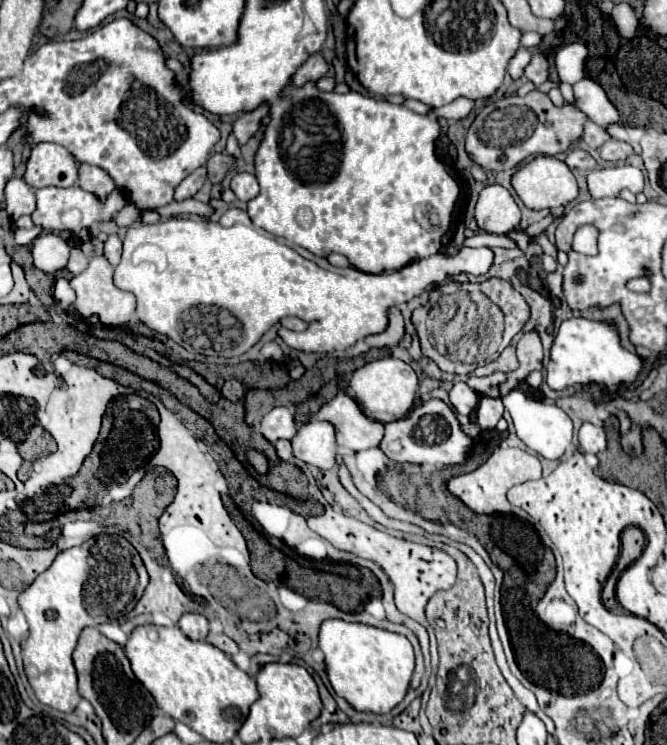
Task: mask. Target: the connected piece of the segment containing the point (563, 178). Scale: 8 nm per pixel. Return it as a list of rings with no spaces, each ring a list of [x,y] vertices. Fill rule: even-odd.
[[[535,157],[531,163],[527,163],[521,171],[517,171],[513,175],[513,189],[517,191],[517,195],[521,197],[521,201],[529,207],[529,209],[551,209],[551,207],[563,207],[569,205],[571,201],[577,199],[577,181],[575,175],[571,173],[571,169],[555,159],[555,157]]]

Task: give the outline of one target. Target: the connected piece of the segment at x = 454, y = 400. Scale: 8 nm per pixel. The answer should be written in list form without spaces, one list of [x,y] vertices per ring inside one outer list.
[[[457,381],[453,385],[453,389],[449,391],[449,399],[451,399],[451,405],[455,407],[455,411],[461,415],[473,415],[473,411],[479,407],[477,393],[473,389],[469,389],[469,385],[463,381]]]

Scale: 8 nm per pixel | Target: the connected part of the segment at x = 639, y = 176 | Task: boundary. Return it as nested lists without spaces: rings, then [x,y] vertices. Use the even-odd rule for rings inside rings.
[[[619,165],[611,169],[595,169],[587,175],[589,193],[593,199],[617,197],[623,189],[641,193],[645,185],[643,171],[633,165]]]

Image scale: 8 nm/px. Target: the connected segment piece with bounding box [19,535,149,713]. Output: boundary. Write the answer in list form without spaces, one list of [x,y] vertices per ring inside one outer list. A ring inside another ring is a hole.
[[[97,535],[61,551],[51,567],[19,595],[19,607],[29,623],[29,637],[23,643],[25,675],[43,705],[73,713],[81,701],[71,661],[79,633],[85,627],[117,621],[129,613],[141,599],[147,581],[149,577],[137,549],[123,535]]]

